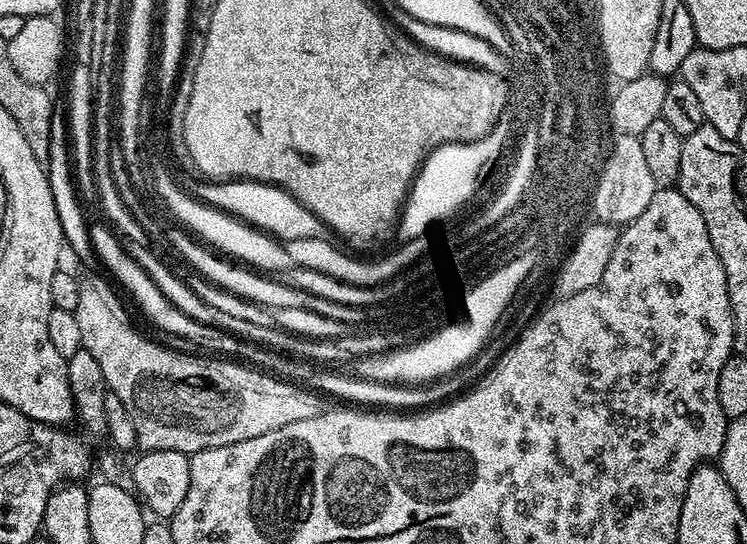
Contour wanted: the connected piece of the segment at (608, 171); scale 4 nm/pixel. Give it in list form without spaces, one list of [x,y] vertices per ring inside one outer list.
[[[639,136],[615,137],[616,145],[611,145],[607,153],[603,168],[600,171],[600,181],[592,193],[591,211],[597,219],[613,226],[627,226],[634,218],[641,216],[650,206],[650,198],[658,191],[658,185],[646,166],[646,158],[642,154]]]

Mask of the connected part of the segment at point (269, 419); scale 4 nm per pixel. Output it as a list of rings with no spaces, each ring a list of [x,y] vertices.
[[[86,275],[81,279],[80,289],[78,290],[78,306],[75,313],[78,318],[78,327],[82,334],[82,349],[85,352],[89,352],[97,360],[98,366],[102,366],[102,376],[107,391],[118,394],[118,398],[122,398],[122,406],[126,406],[126,414],[130,414],[130,422],[134,422],[136,443],[143,451],[178,450],[179,452],[191,454],[201,452],[207,448],[213,448],[214,446],[230,446],[234,442],[242,442],[246,438],[258,438],[258,434],[270,434],[270,430],[278,430],[282,426],[290,426],[290,422],[306,422],[306,418],[314,418],[325,411],[325,401],[317,393],[313,392],[312,389],[303,387],[299,383],[289,382],[284,378],[277,378],[267,371],[257,370],[247,363],[233,362],[228,358],[208,358],[212,360],[203,360],[200,356],[187,356],[184,352],[175,352],[174,349],[167,348],[166,345],[159,344],[158,341],[151,340],[148,336],[143,336],[132,325],[132,320],[128,317],[128,312],[124,309],[123,302],[116,297],[117,289],[107,279],[105,280],[100,276],[87,277]]]

